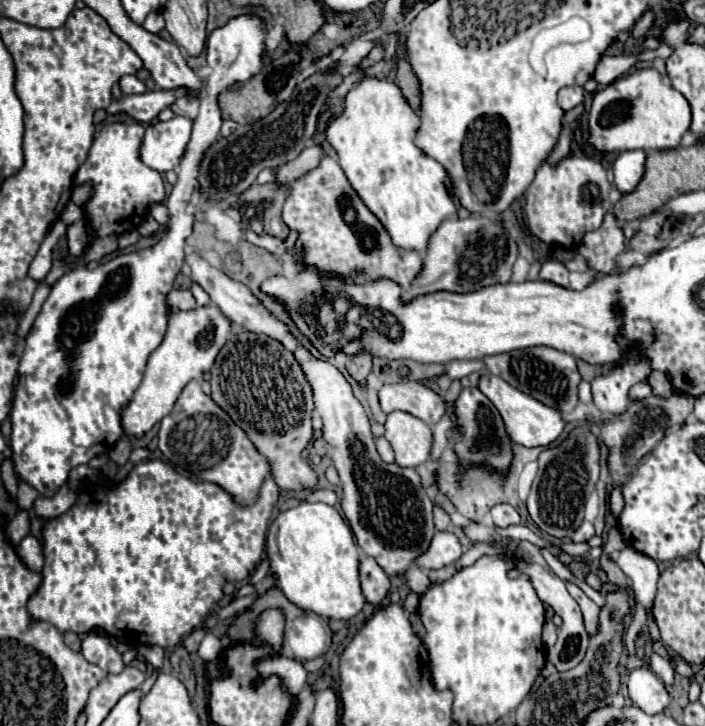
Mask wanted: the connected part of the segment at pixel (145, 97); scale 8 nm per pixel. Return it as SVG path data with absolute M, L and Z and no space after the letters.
M155 90L155 92L145 92L139 96L123 96L119 100L113 100L111 106L107 108L109 114L125 114L137 122L151 122L155 116L173 104L177 98L183 96L183 90Z

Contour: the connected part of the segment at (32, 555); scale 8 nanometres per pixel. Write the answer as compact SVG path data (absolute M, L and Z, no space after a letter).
M31 534L21 540L21 544L19 544L19 556L21 556L21 560L25 562L25 566L29 570L41 572L41 568L43 568L43 552L41 552L39 542Z

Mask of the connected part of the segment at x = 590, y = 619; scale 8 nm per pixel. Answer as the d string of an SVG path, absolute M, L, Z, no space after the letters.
M567 582L567 590L569 594L577 600L577 604L581 606L583 618L585 618L585 628L589 634L593 634L597 630L597 616L599 616L599 606L573 582Z

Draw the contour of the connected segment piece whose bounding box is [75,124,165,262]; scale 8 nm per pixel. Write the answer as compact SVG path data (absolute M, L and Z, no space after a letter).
M107 124L95 138L89 158L75 174L75 184L91 182L93 198L83 206L95 230L95 238L87 248L83 260L101 260L117 250L117 236L135 230L147 216L147 204L165 198L163 178L157 170L141 162L141 144L145 128L141 124Z

